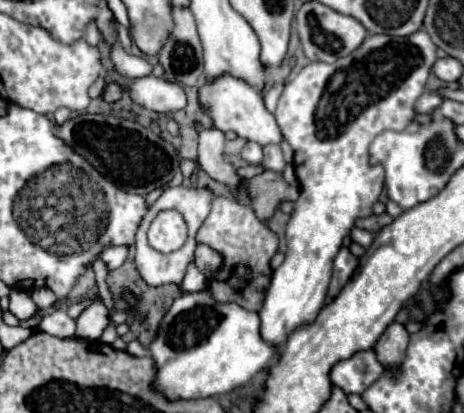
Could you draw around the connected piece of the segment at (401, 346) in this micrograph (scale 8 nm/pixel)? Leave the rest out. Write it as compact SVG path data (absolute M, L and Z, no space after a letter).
M391 322L387 326L387 330L381 334L381 338L375 344L375 354L377 360L383 366L397 366L407 350L409 344L409 332L403 324L399 322Z

